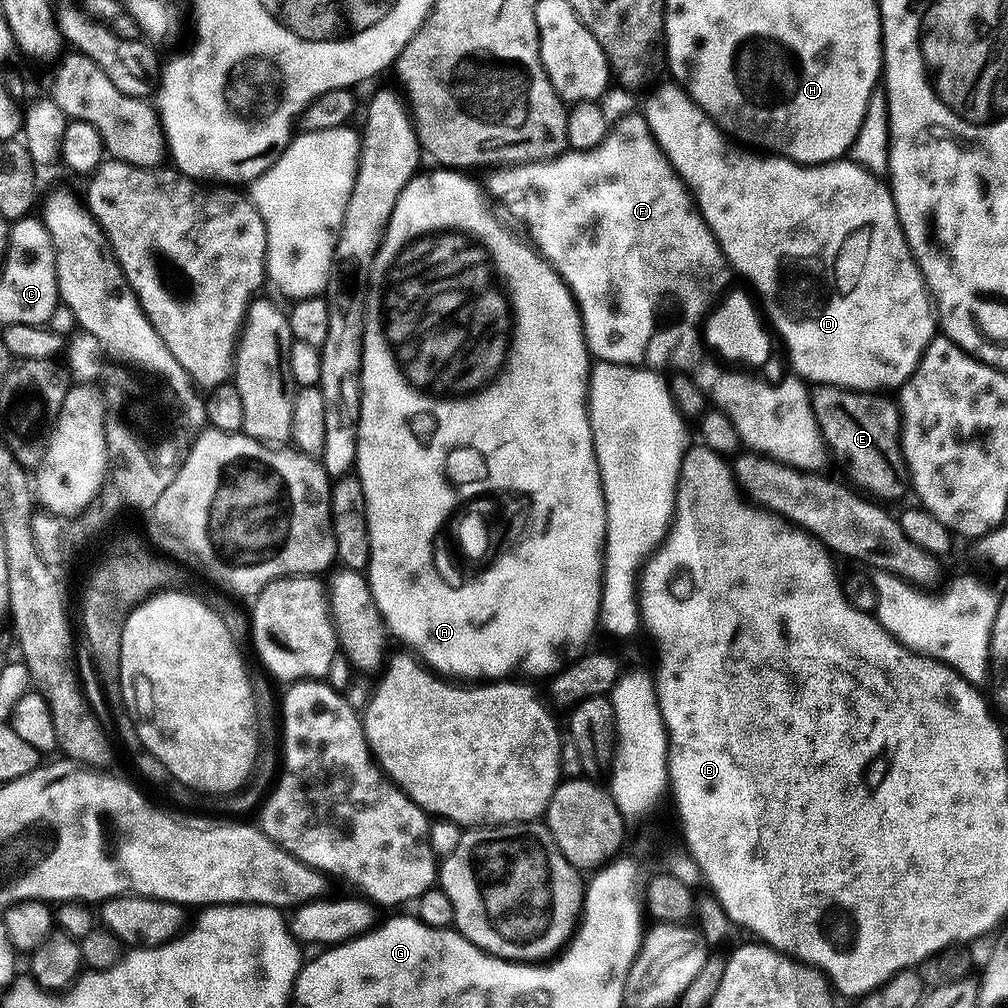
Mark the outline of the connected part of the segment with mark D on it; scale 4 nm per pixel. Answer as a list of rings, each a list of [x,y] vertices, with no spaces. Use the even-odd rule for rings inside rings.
[[[676,82],[664,83],[657,83],[647,93],[647,95],[649,94],[648,101],[645,102],[644,109],[642,109],[644,121],[648,123],[652,137],[659,142],[660,149],[664,151],[668,161],[672,163],[673,170],[687,184],[689,192],[692,193],[692,199],[696,201],[696,207],[704,215],[704,221],[710,226],[710,230],[720,244],[729,265],[735,271],[737,268],[756,287],[756,292],[760,295],[760,298],[758,297],[759,303],[762,308],[762,303],[764,303],[765,309],[763,308],[763,311],[766,316],[766,311],[768,311],[775,335],[780,335],[784,339],[785,346],[788,347],[788,356],[792,359],[797,374],[800,375],[797,377],[803,378],[813,385],[836,384],[840,388],[854,388],[857,392],[879,393],[881,390],[888,390],[884,388],[899,389],[900,385],[906,383],[914,374],[926,346],[931,342],[933,336],[937,335],[938,320],[934,315],[934,301],[928,287],[924,285],[920,267],[916,265],[916,260],[912,257],[912,251],[908,248],[904,237],[904,231],[898,218],[898,210],[894,206],[891,187],[881,177],[867,172],[858,164],[853,164],[848,158],[834,160],[831,164],[795,164],[794,161],[785,160],[782,156],[761,154],[759,151],[749,150],[747,147],[733,142],[725,133],[721,132],[719,126],[712,121],[712,117],[707,116],[692,101],[687,87]]]

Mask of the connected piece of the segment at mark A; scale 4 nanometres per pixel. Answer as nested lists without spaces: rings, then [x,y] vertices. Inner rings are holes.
[[[436,170],[413,176],[412,181],[402,190],[398,202],[394,206],[394,214],[390,214],[388,229],[384,231],[384,240],[380,243],[379,255],[396,256],[392,269],[388,272],[388,285],[384,288],[384,305],[367,313],[364,318],[364,349],[360,363],[360,421],[358,422],[358,446],[356,447],[355,475],[360,477],[362,490],[366,498],[366,522],[370,534],[370,558],[366,575],[368,585],[374,594],[374,602],[384,619],[384,626],[393,637],[396,636],[405,644],[409,653],[415,654],[431,671],[444,678],[459,678],[464,682],[495,682],[513,675],[519,664],[528,663],[528,672],[532,676],[551,677],[559,672],[573,658],[579,657],[588,647],[588,639],[592,631],[597,631],[600,618],[600,591],[604,588],[604,539],[606,539],[606,502],[600,481],[598,462],[594,454],[592,431],[588,421],[588,377],[590,375],[590,353],[584,340],[584,323],[580,320],[580,309],[564,280],[552,269],[552,265],[537,254],[527,243],[519,244],[516,240],[504,240],[502,233],[496,229],[496,220],[488,213],[488,204],[481,185],[464,176],[458,170]],[[436,548],[452,548],[448,557],[440,556],[436,560]],[[444,576],[468,576],[455,584]]]

